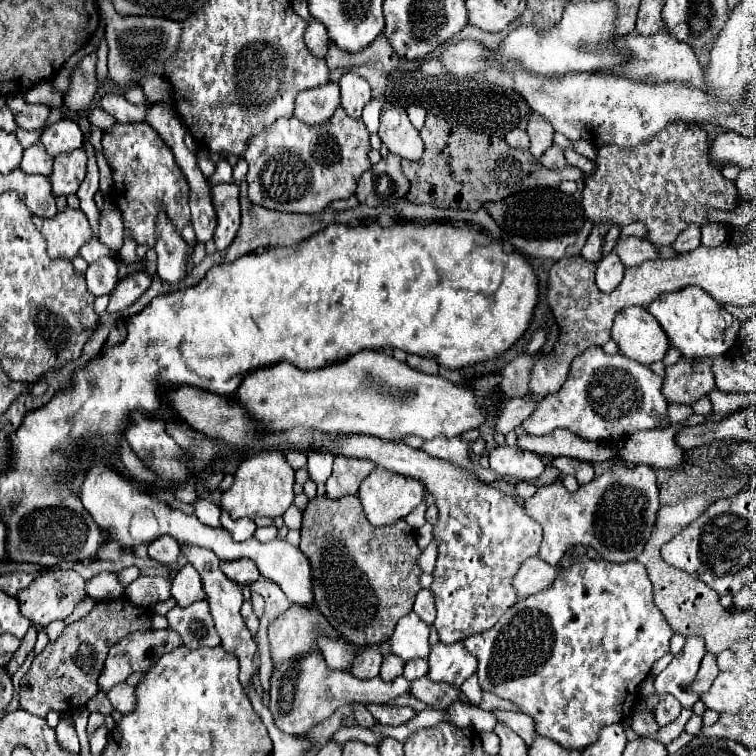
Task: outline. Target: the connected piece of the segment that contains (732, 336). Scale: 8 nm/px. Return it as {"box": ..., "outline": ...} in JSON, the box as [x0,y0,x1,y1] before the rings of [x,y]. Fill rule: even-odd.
{"box":[646,287,740,359],"outline":[[[686,287],[674,293],[662,293],[646,307],[666,331],[670,345],[676,347],[684,359],[704,359],[704,357],[718,357],[726,355],[734,343],[740,329],[736,317],[732,317],[720,303],[716,303],[706,291],[698,287]]]}

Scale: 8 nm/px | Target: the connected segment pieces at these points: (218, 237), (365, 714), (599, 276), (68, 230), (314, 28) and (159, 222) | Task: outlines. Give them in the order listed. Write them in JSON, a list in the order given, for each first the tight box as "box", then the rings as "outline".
[{"box":[210,183,240,249],"outline":[[[214,183],[210,189],[212,207],[216,211],[216,231],[214,243],[216,249],[226,249],[240,225],[240,205],[238,205],[240,189],[236,183]]]},{"box":[350,703,376,729],"outline":[[[350,703],[350,707],[352,707],[352,711],[354,711],[354,719],[356,719],[358,725],[370,727],[370,729],[376,725],[376,719],[374,719],[372,713],[366,709],[366,705],[362,705],[362,703]]]},{"box":[596,253,626,293],"outline":[[[614,253],[604,255],[596,263],[596,285],[598,285],[598,289],[604,293],[610,293],[612,289],[616,289],[624,277],[624,269],[626,267],[618,261],[618,257],[614,257]]]},{"box":[32,207,92,261],"outline":[[[66,207],[54,219],[34,215],[32,221],[48,241],[50,259],[72,261],[78,255],[78,249],[92,239],[92,227],[80,209]]]},{"box":[304,21,328,57],"outline":[[[310,21],[306,31],[304,31],[304,43],[308,47],[308,51],[316,57],[324,57],[326,51],[328,51],[328,33],[326,33],[326,27],[318,21]]]},{"box":[156,215,186,283],"outline":[[[168,215],[156,217],[156,245],[158,253],[158,277],[168,283],[178,283],[186,275],[186,243]]]}]

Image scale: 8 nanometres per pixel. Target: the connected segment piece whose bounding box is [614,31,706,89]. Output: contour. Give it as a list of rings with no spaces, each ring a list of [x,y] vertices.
[[[658,31],[656,35],[648,35],[648,37],[630,33],[630,37],[626,37],[626,45],[630,45],[630,53],[638,57],[638,65],[630,65],[630,69],[614,69],[614,73],[626,77],[646,77],[648,81],[686,81],[698,89],[706,89],[702,83],[704,69],[700,67],[694,51],[688,45],[670,37],[668,33]]]

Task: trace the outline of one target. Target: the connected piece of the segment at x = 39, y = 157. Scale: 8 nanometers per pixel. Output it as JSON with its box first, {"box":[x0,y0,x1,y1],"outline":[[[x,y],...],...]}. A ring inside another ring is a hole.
{"box":[20,143,54,177],"outline":[[[34,143],[32,147],[24,149],[24,159],[20,163],[20,169],[24,173],[48,177],[52,173],[52,165],[54,165],[54,159],[46,157],[46,151],[40,147],[40,143]]]}

